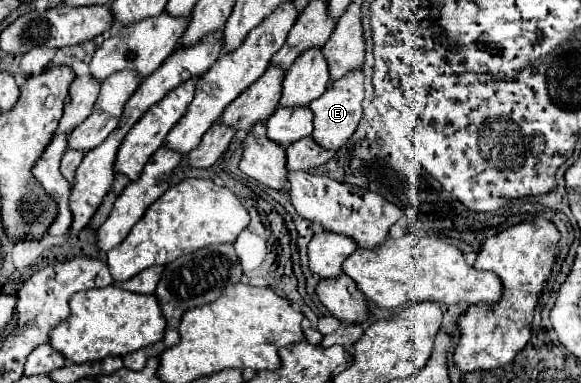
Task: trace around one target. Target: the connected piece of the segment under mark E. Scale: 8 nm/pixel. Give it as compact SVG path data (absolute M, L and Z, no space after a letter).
M363 71L357 73L347 73L345 77L341 77L341 81L331 83L329 89L323 93L323 97L319 97L317 101L313 101L313 105L309 105L315 119L315 129L313 129L313 141L329 151L337 151L339 147L345 145L345 141L349 141L349 137L355 133L361 117L363 117Z

